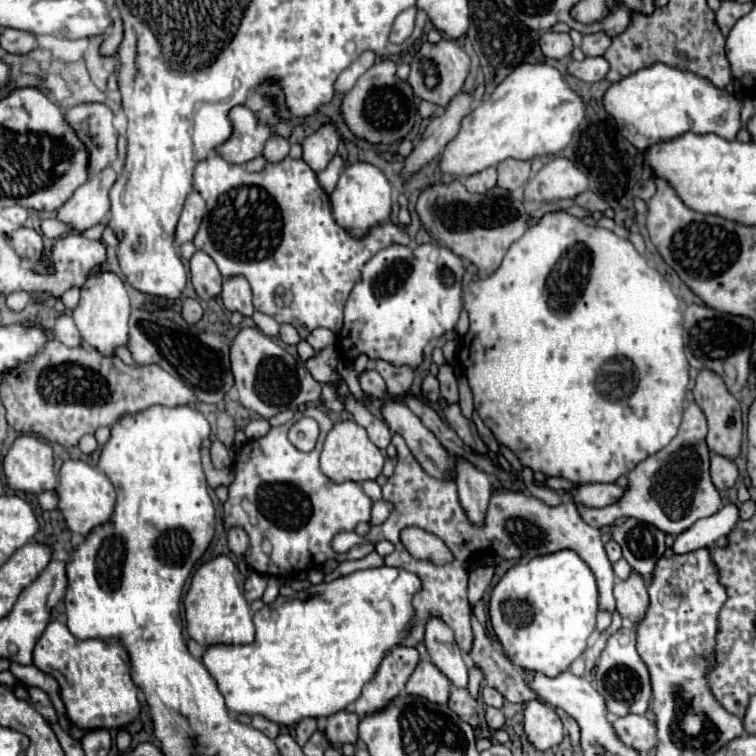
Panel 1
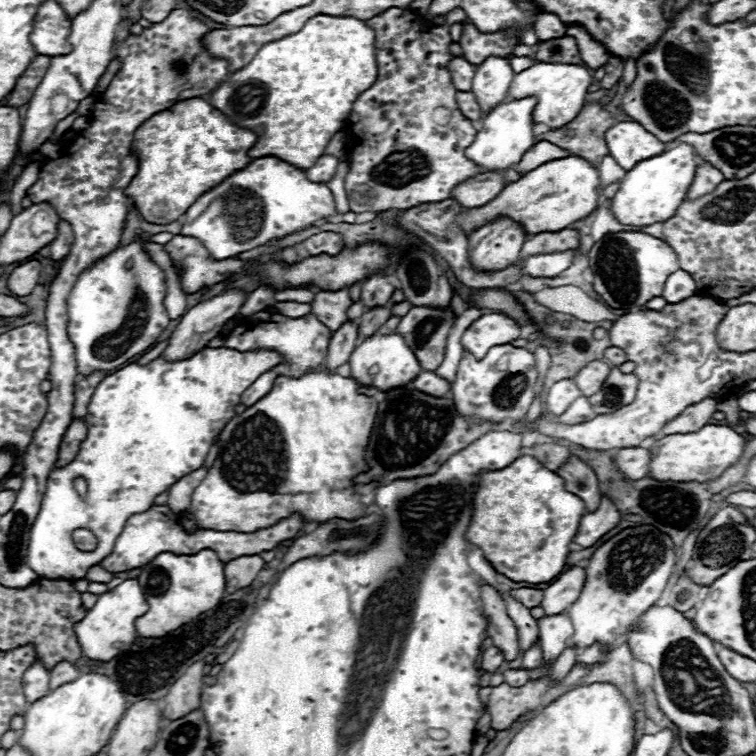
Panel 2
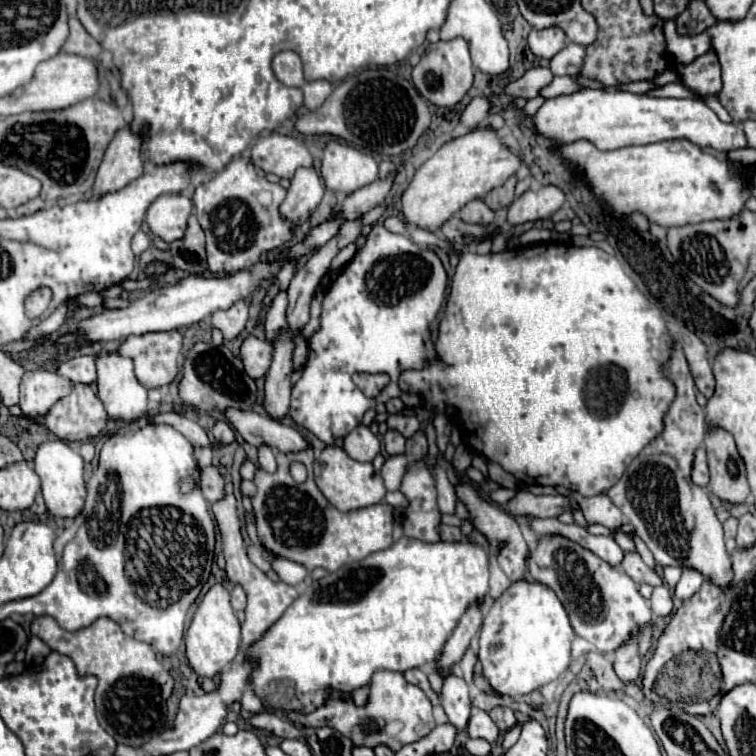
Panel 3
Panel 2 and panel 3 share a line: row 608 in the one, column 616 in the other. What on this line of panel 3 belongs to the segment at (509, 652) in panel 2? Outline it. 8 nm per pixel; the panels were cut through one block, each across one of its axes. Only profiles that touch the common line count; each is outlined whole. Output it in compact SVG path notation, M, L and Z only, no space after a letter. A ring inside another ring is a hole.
M678 344L666 364L666 372L670 380L674 380L678 392L666 414L666 428L658 440L638 454L626 474L606 494L624 512L634 532L646 542L658 566L698 568L698 572L714 580L714 584L728 584L732 568L730 554L724 548L722 524L716 518L708 494L690 480L694 452L706 436L706 420L696 402L696 386Z

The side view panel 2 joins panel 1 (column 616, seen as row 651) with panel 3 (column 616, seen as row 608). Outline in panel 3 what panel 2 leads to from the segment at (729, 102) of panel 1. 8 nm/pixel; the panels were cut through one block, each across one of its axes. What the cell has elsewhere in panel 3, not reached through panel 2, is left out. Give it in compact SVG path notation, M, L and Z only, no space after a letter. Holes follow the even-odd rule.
M582 88L574 94L550 98L534 116L534 124L542 136L558 138L566 144L576 140L590 140L596 148L622 148L626 144L650 144L674 138L688 138L700 148L714 150L746 148L742 126L720 122L720 118L700 100L656 98L614 88Z

